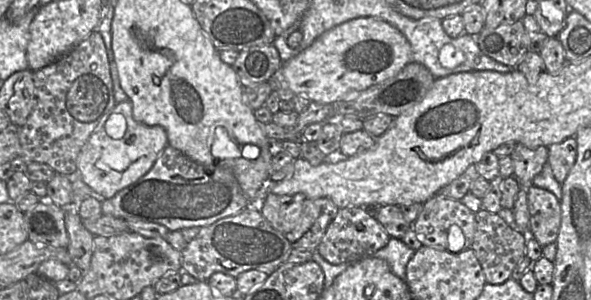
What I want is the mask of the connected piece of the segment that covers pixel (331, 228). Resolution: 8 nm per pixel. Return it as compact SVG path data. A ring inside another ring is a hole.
M346 207L339 209L335 218L328 225L316 251L330 264L350 264L357 260L373 256L385 247L390 236L369 209Z

